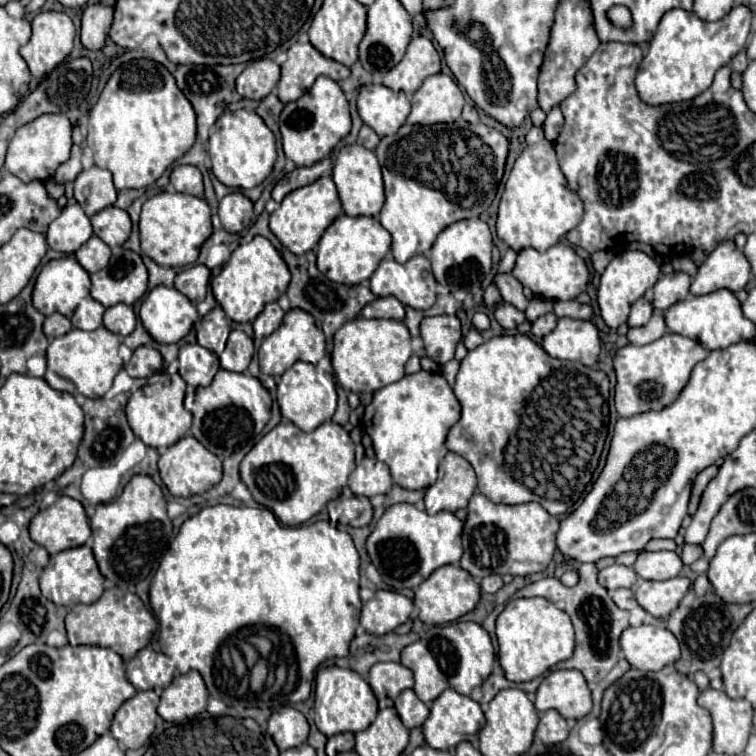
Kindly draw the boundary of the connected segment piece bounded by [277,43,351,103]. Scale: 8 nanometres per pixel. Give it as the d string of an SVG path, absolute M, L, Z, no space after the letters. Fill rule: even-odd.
M295 43L287 51L287 61L281 65L279 99L283 103L297 101L309 91L319 75L341 81L349 77L349 69L325 55L321 55L311 43Z

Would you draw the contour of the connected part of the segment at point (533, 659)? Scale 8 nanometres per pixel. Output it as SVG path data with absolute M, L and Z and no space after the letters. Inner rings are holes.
M543 597L513 599L505 611L497 617L497 641L499 641L499 663L509 681L531 681L543 675L547 669L565 661L575 649L575 631L565 611L557 609Z

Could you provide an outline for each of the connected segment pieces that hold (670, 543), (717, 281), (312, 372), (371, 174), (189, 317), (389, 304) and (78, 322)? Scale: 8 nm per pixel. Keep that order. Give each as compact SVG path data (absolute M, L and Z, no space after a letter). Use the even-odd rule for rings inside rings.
M651 539L647 545L645 545L645 549L647 551L661 551L661 549L675 549L677 545L675 545L675 541L673 539Z
M719 241L709 257L699 265L691 283L693 295L707 295L721 287L739 291L751 277L751 265L733 241Z
M297 361L291 369L287 369L281 375L281 381L277 385L277 403L281 407L281 415L295 423L301 431L313 431L321 423L331 421L335 407L337 407L337 393L335 393L335 383L331 375L325 375L325 383L319 381L319 371L315 365Z
M357 143L355 145L345 145L339 151L337 159L335 159L333 181L337 185L343 211L347 215L351 215L351 217L357 217L357 215L379 217L379 211L383 207L383 201L385 201L385 195L383 195L381 167L379 167L379 161L377 161L373 151L365 149L363 145L357 145Z
M155 287L145 297L139 317L157 343L181 341L199 319L195 305L175 287Z
M379 297L365 305L361 311L361 317L365 319L397 319L401 321L405 317L403 305L395 297Z
M85 297L81 303L79 303L79 307L75 309L75 315L73 315L73 325L77 327L77 329L83 329L83 331L93 331L93 329L97 329L97 327L101 327L103 325L103 313L105 313L105 307L99 303L99 301L95 301L95 299L91 299L91 297Z

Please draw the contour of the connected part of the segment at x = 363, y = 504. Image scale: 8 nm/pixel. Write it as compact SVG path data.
M345 491L339 499L333 499L327 505L329 519L333 525L351 525L351 527L367 527L373 519L373 507L367 497L353 495Z

